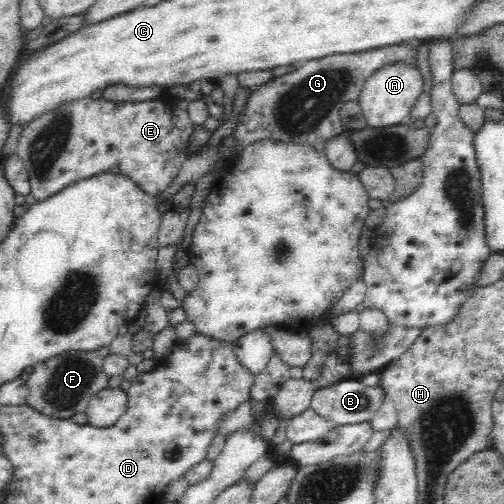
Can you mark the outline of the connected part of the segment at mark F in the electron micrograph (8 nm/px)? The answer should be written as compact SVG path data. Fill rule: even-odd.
M70 349L68 352L54 355L45 361L32 365L32 372L24 380L29 390L27 404L42 414L63 419L70 419L79 412L85 412L90 399L107 386L109 378L104 374L102 365L103 358L100 358L96 351L78 349Z

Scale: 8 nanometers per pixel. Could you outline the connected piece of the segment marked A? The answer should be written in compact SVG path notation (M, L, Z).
M396 61L381 66L369 76L357 100L370 127L402 124L407 122L409 112L418 100L418 96L423 93L423 86L423 76L416 64Z

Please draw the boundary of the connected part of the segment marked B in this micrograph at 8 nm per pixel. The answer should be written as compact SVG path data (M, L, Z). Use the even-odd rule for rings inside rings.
M360 377L344 378L328 388L316 389L310 408L329 422L330 428L369 421L383 396L382 387L368 387Z

